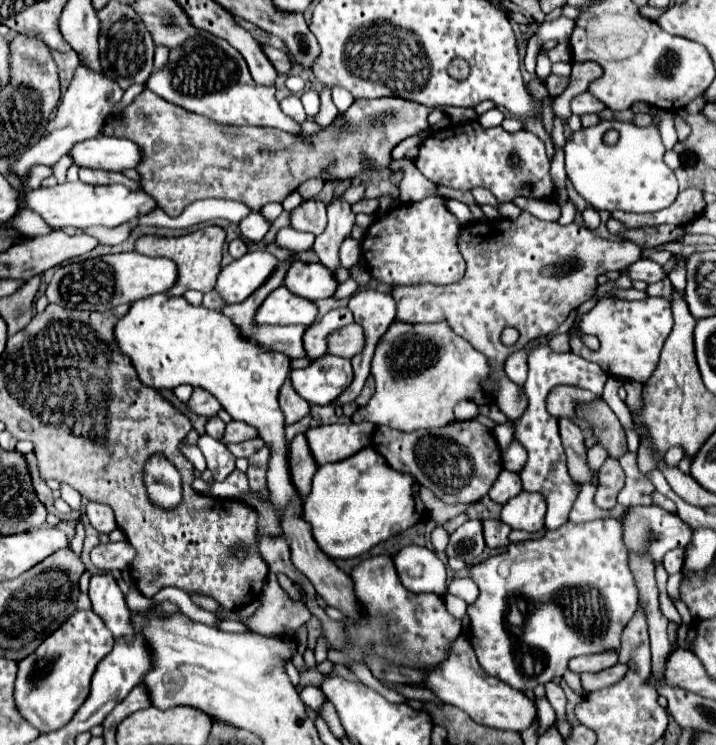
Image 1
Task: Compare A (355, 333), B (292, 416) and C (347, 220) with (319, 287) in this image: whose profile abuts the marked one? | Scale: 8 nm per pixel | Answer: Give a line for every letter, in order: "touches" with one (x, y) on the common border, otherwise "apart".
A: apart
B: apart
C: touches (327, 268)

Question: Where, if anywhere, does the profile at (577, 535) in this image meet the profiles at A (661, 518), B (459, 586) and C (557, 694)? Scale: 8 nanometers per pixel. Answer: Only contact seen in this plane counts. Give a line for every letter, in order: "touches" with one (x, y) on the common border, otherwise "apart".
A: touches (622, 538)
B: touches (478, 590)
C: touches (550, 680)

